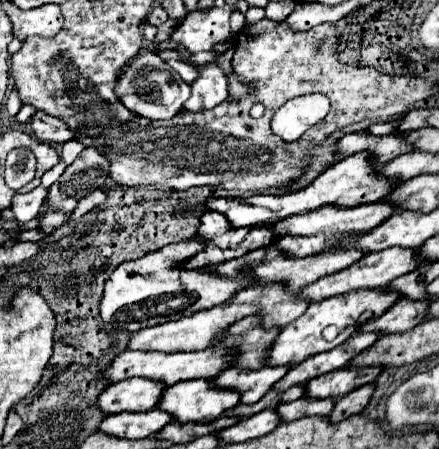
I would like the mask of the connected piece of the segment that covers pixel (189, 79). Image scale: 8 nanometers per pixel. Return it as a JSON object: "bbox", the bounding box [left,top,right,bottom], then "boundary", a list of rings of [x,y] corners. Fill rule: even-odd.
{"bbox":[167,60,199,84],"boundary":[[[167,60],[167,64],[187,82],[187,84],[193,84],[197,78],[199,78],[199,68],[189,64],[189,62],[181,62],[181,60]]]}

